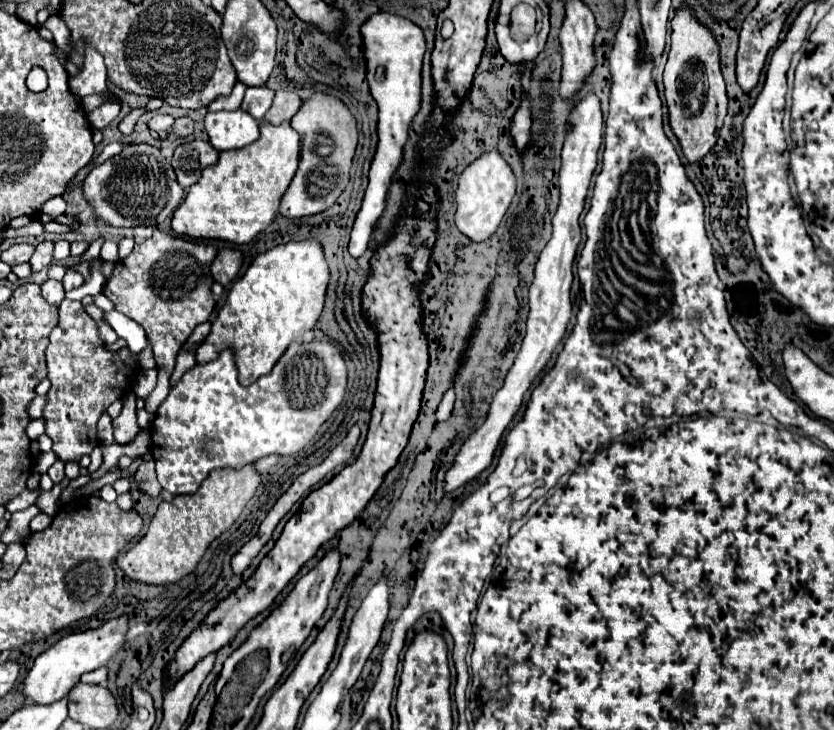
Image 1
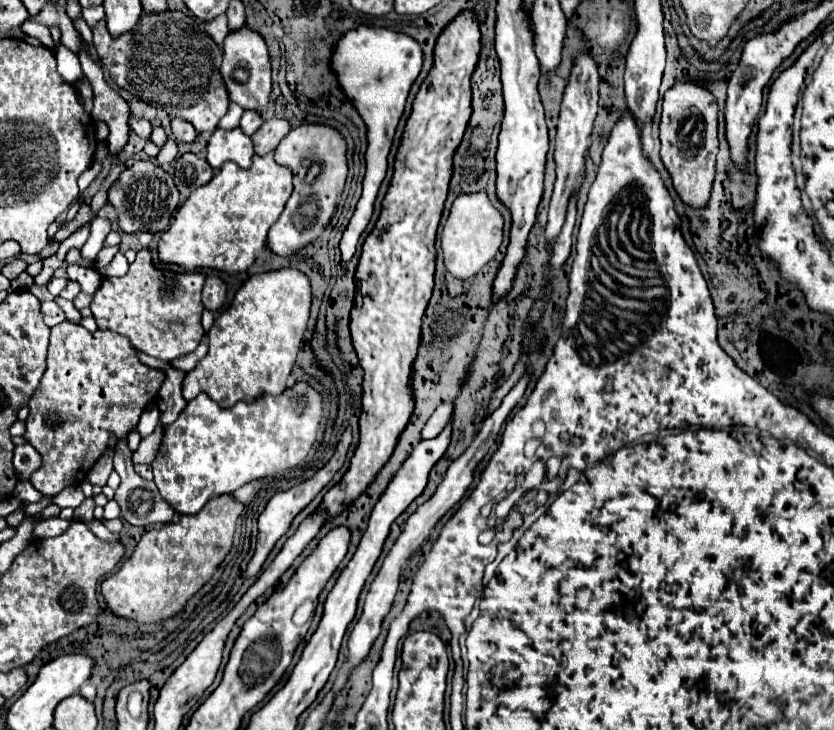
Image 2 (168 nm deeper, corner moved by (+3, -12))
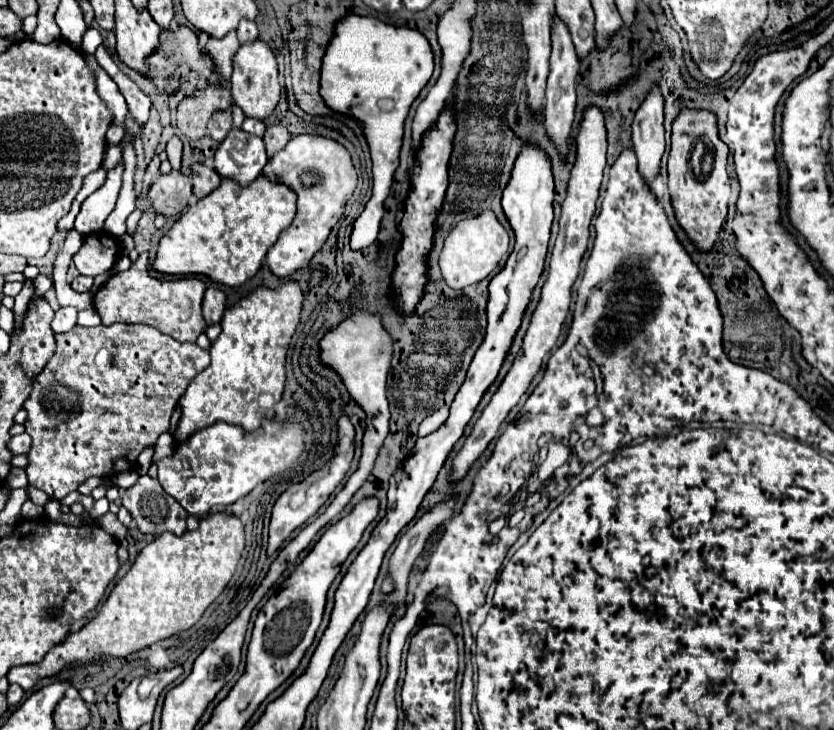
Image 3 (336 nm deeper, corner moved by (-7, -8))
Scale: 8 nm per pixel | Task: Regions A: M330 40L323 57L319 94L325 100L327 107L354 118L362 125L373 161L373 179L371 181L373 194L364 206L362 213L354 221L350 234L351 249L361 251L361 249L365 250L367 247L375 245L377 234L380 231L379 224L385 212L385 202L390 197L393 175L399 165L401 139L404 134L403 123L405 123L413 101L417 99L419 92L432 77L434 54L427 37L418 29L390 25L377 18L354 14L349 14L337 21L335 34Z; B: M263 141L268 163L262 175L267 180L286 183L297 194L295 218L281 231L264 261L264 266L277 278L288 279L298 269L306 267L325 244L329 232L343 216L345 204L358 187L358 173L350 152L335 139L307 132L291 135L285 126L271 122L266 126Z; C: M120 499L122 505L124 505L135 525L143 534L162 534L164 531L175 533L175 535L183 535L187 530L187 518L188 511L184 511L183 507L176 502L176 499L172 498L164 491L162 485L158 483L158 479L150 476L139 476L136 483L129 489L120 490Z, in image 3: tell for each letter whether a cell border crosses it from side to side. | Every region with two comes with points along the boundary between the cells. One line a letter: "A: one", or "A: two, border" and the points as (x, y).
A: one
B: two, border (294, 135), (281, 148), (268, 158)
C: one

